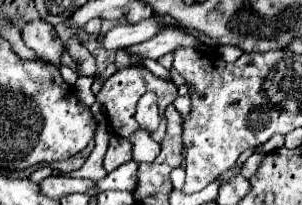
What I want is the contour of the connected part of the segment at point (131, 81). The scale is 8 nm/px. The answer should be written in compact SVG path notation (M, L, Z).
M129 66L129 68L117 70L111 78L105 80L101 92L97 94L97 102L101 102L101 104L105 106L105 112L107 112L107 116L109 116L109 124L111 124L111 128L113 128L113 132L115 132L117 136L129 138L129 136L139 128L139 124L135 122L135 104L137 104L137 100L139 100L147 90L149 90L149 92L155 92L157 98L159 98L161 124L159 124L159 128L155 130L153 138L155 138L155 142L161 142L161 140L163 140L163 136L165 136L165 116L163 116L163 112L165 112L165 108L177 98L177 86L175 86L173 82L169 82L169 80L161 80L161 78L153 76L145 66Z

